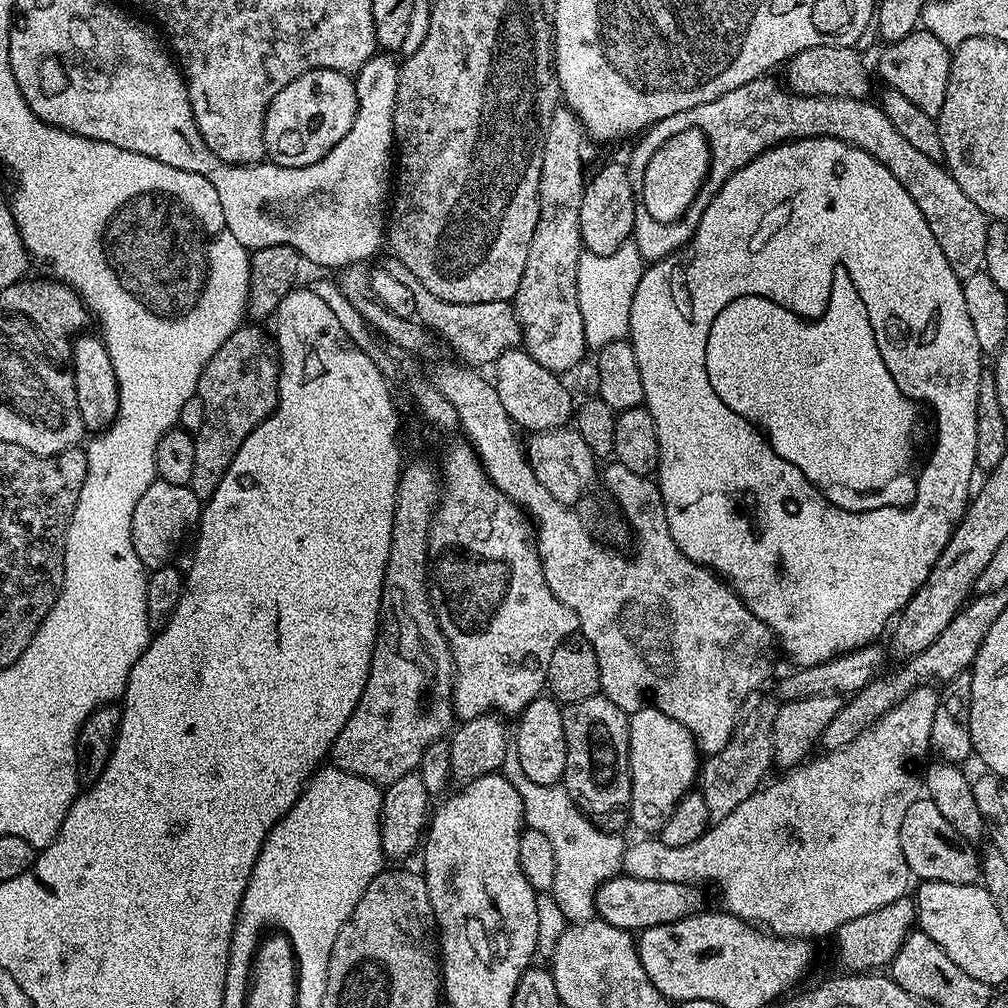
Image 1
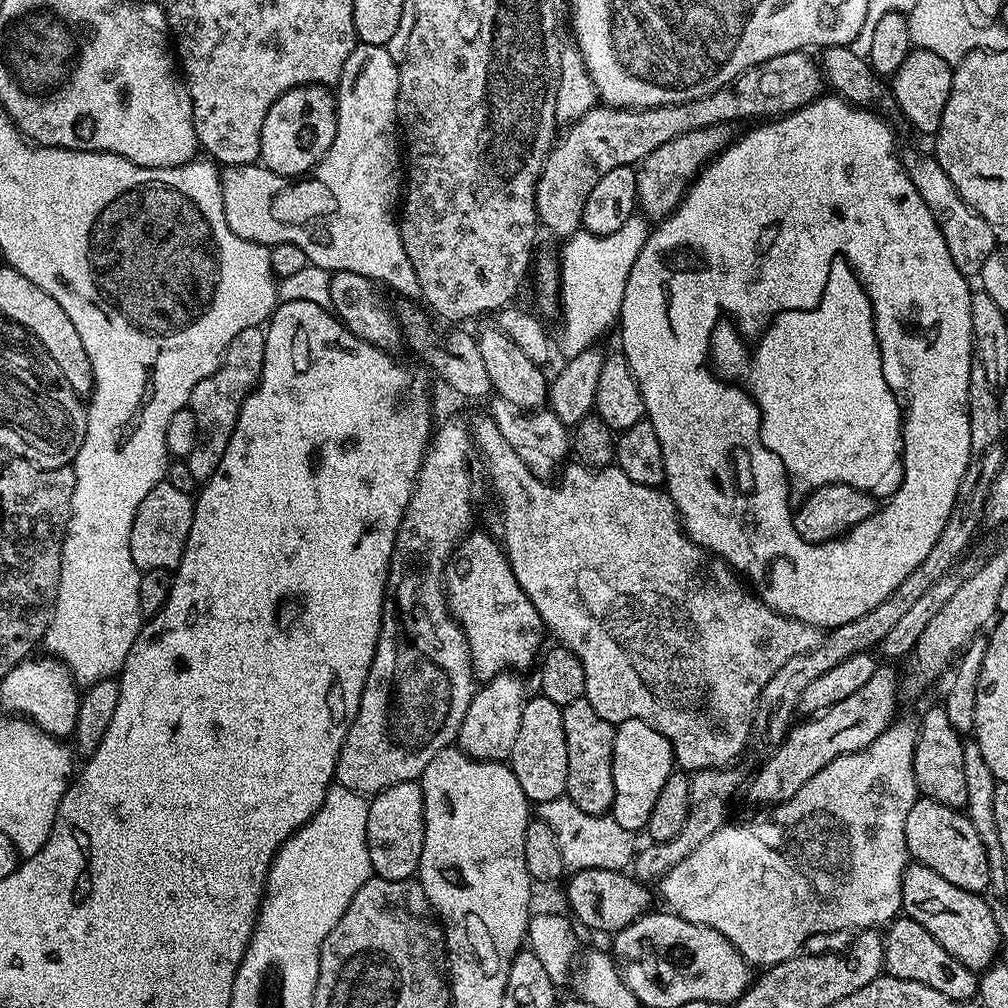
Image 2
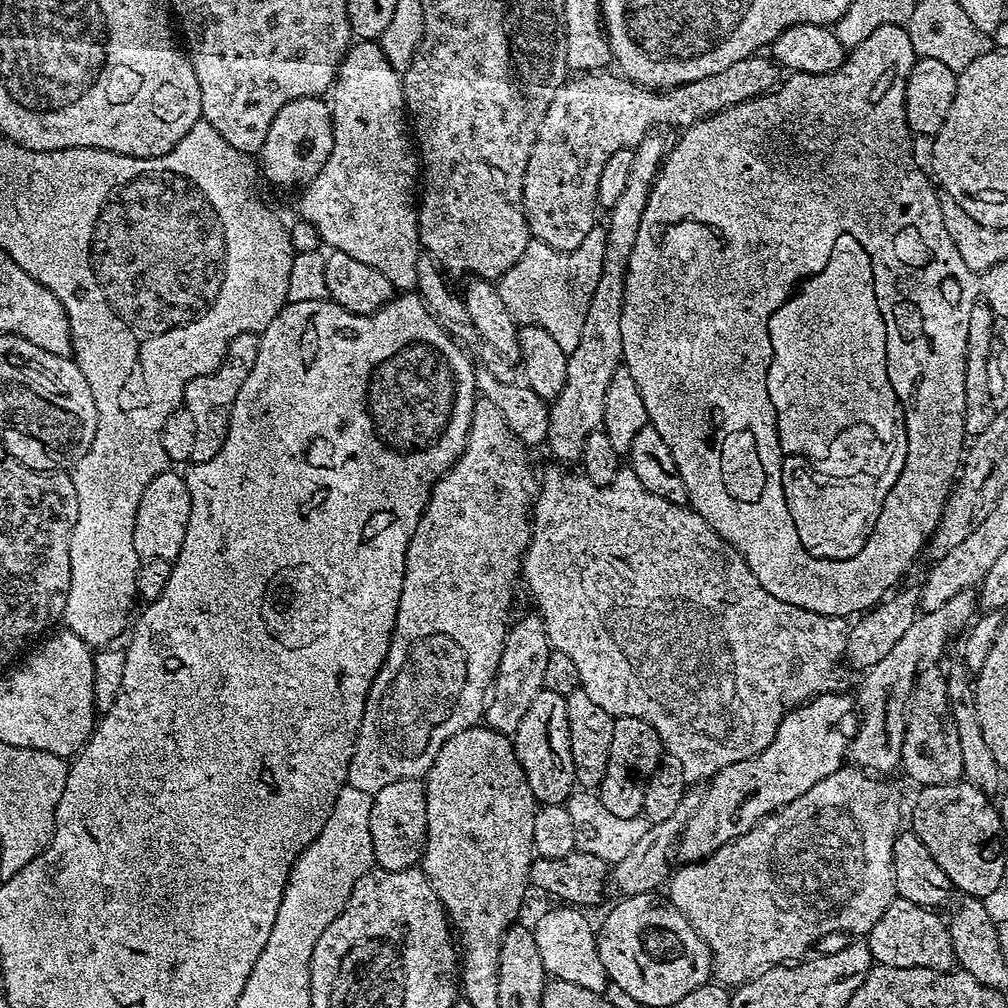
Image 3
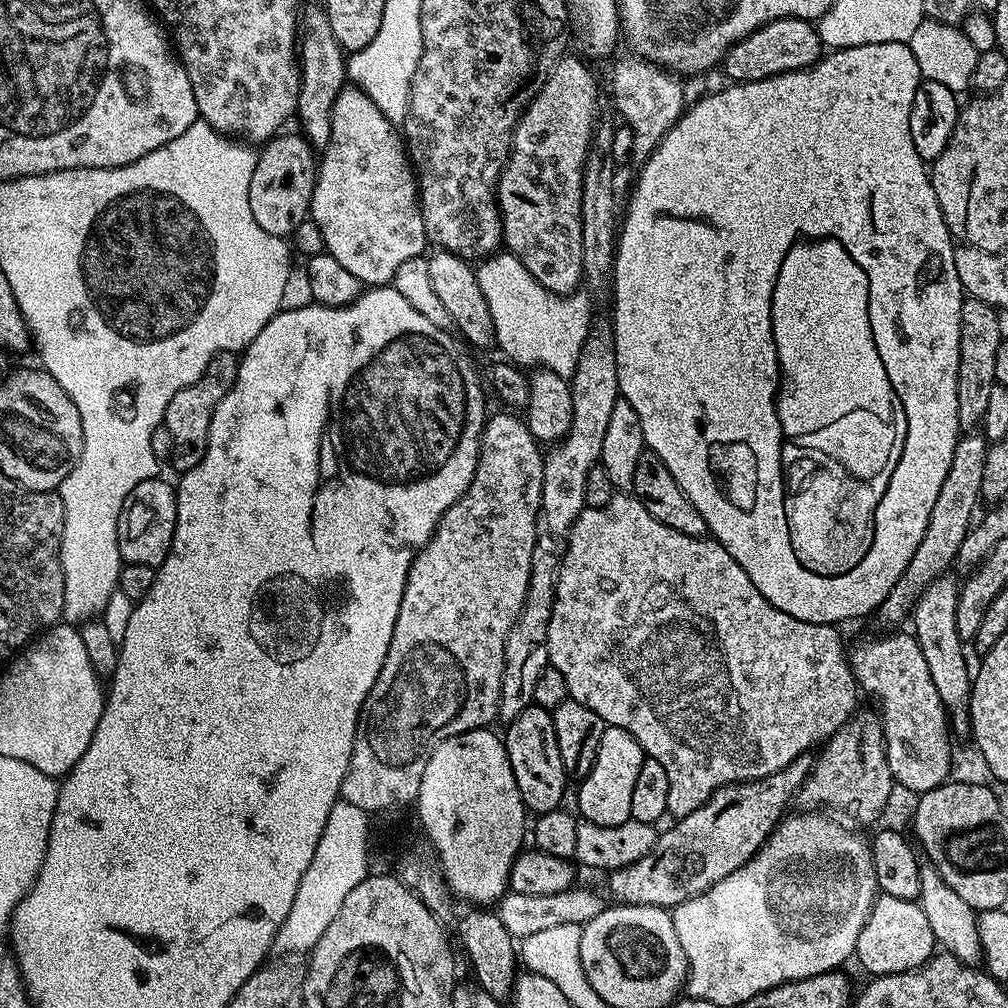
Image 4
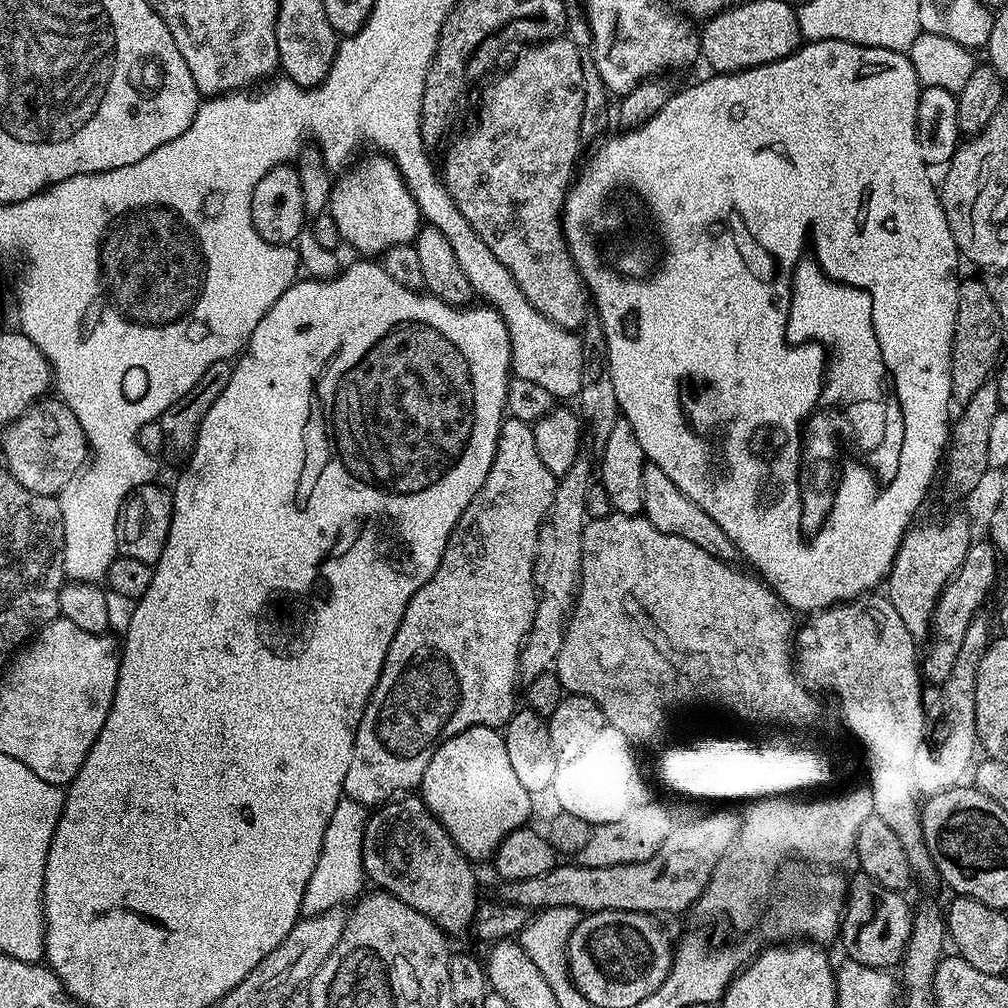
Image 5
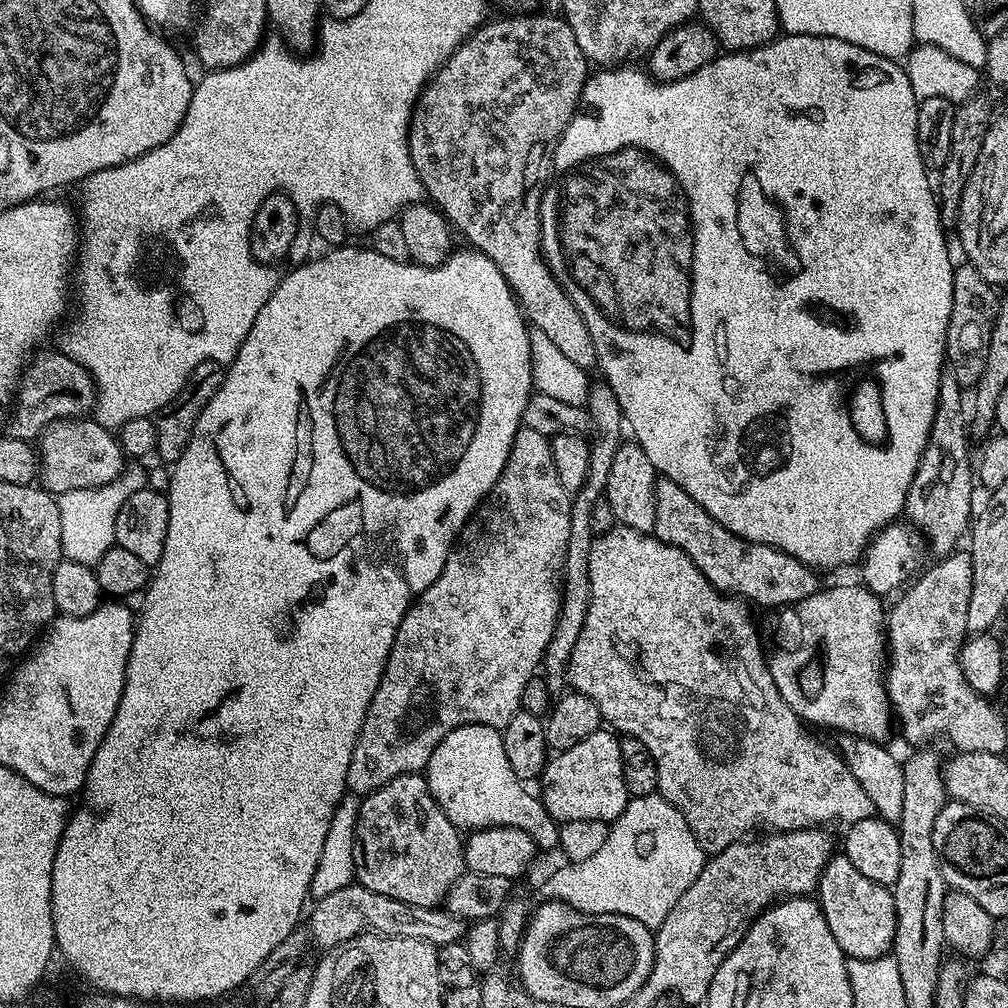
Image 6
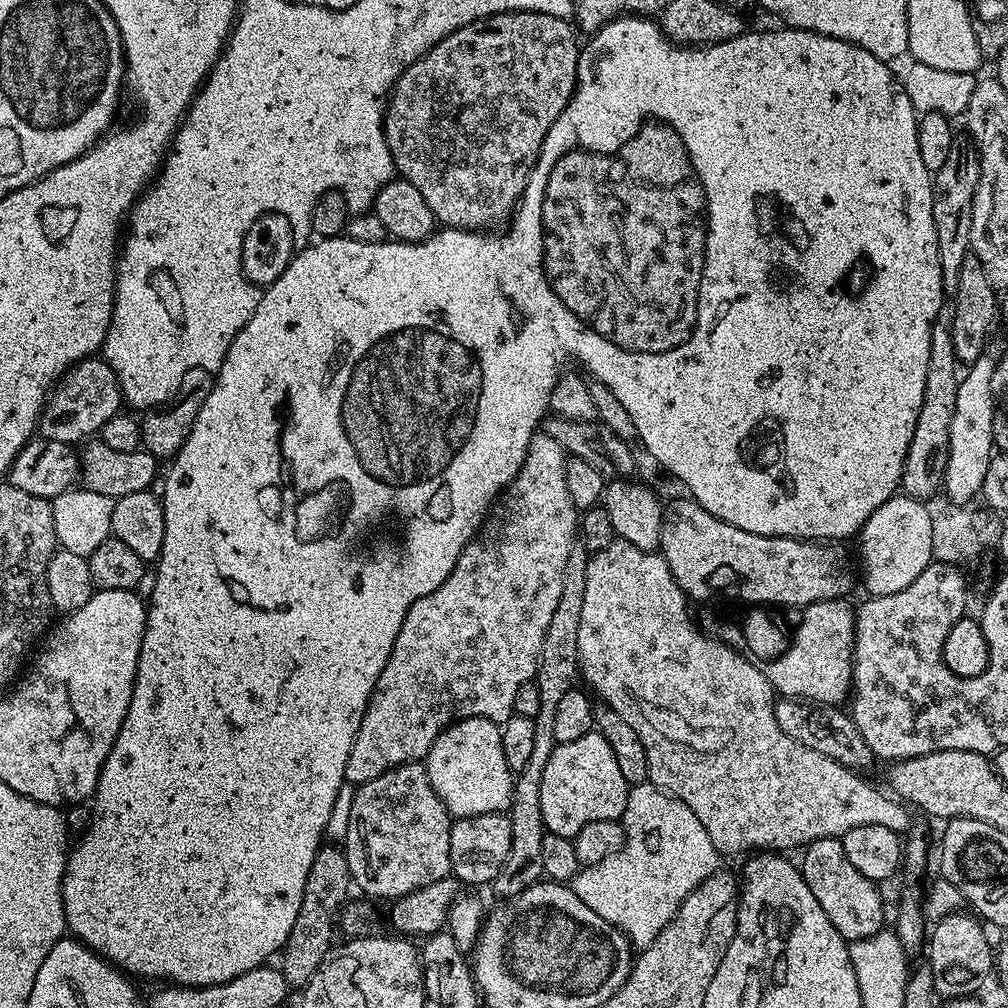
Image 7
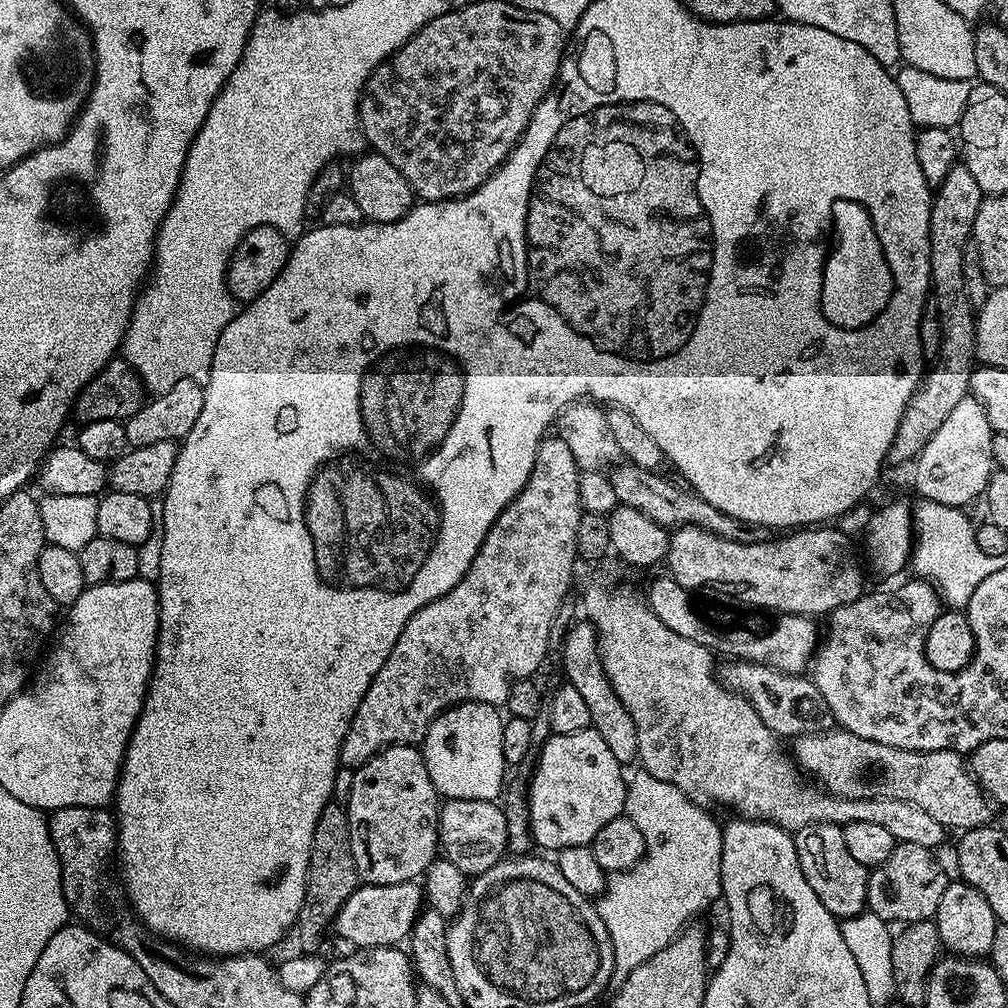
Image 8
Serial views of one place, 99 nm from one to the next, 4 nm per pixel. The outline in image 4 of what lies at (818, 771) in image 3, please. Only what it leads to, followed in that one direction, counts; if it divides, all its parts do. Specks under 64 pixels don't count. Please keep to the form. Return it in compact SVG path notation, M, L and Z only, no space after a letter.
M807 755L798 757L790 762L780 772L770 774L761 780L745 780L739 784L726 784L717 788L706 803L701 804L690 814L679 817L673 828L661 831L656 838L656 844L637 860L635 864L627 864L624 868L618 868L607 873L608 892L615 903L618 904L645 904L646 906L658 906L669 910L676 905L702 894L726 874L738 870L748 860L751 860L764 841L772 834L773 828L779 823L784 807L799 793L800 787L808 778L810 771L810 760Z

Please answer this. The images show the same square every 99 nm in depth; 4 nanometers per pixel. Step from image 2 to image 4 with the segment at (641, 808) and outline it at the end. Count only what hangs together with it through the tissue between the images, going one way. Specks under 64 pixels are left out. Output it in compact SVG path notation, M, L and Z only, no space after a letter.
M605 727L594 766L590 774L579 781L580 789L576 792L576 804L581 812L579 815L587 823L603 828L625 824L632 819L630 798L634 795L634 782L638 782L638 770L642 770L644 759L646 753L643 746L629 732L621 728Z

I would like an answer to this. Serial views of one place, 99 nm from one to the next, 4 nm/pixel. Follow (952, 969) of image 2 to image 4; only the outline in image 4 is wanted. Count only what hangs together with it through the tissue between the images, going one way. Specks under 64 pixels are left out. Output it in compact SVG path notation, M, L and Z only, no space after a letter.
M880 894L872 904L866 926L862 926L862 934L858 934L855 959L860 960L861 966L872 972L868 974L873 977L889 976L895 972L921 968L932 959L937 948L934 930L930 930L930 922L926 922L926 914L922 914L916 900Z

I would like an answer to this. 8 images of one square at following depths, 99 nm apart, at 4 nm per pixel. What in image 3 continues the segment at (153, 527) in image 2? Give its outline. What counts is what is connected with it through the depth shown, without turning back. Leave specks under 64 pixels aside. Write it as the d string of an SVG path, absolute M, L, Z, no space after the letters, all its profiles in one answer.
M165 470L142 490L142 498L138 502L138 510L134 514L134 530L132 531L132 549L137 561L167 560L178 558L178 550L182 550L182 538L186 536L189 518L188 487L185 477L176 470Z

